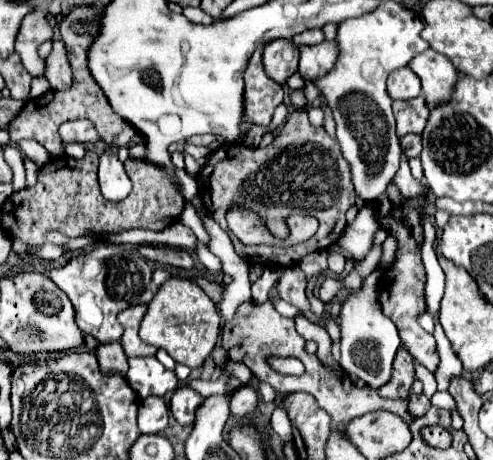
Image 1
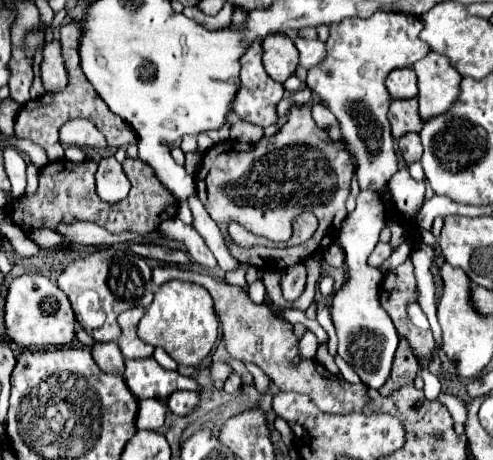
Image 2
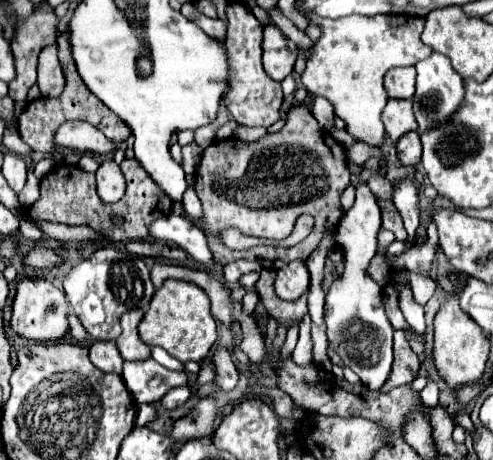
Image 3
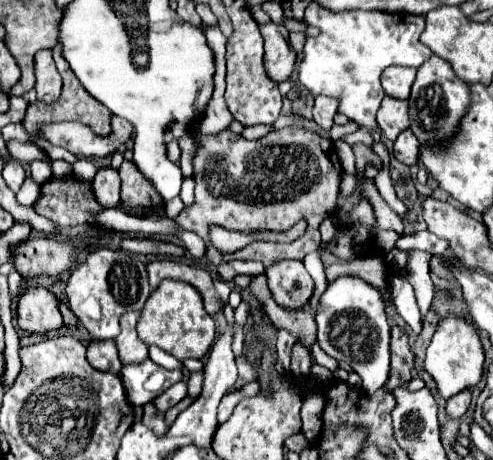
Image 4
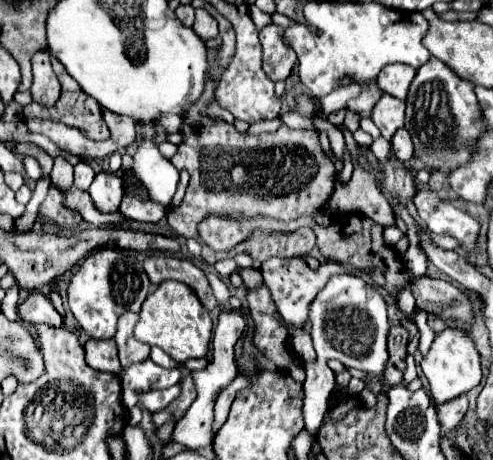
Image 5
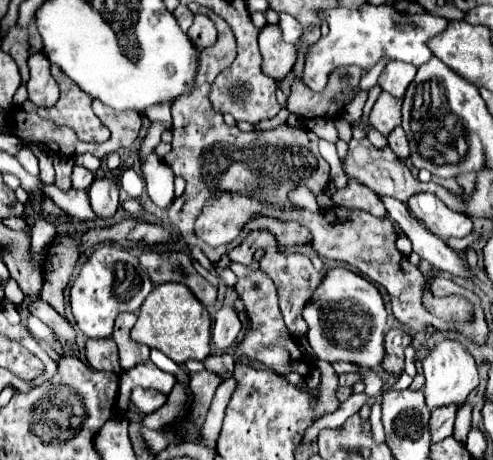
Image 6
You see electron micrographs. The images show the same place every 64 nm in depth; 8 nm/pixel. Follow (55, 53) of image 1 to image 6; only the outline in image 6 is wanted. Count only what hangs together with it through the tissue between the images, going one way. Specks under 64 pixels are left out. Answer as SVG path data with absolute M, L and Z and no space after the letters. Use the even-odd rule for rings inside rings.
M36 52L30 56L28 66L30 66L30 82L28 82L30 102L42 108L54 106L58 100L58 84L50 74L48 58Z

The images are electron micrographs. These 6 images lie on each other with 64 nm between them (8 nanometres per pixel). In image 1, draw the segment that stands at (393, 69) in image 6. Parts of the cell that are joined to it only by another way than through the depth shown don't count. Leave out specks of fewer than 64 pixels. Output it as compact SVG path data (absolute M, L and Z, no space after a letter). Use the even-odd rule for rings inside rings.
M406 66L388 76L388 94L392 100L412 100L422 94L420 78Z

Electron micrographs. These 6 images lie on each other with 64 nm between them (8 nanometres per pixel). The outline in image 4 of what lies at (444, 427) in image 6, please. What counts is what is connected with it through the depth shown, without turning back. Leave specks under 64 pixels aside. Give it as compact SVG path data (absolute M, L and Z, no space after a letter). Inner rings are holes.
M472 390L458 392L456 396L452 396L452 398L448 400L448 406L446 406L448 414L450 414L452 418L458 418L458 416L462 416L462 414L468 410L468 406L470 406L470 400L472 400Z

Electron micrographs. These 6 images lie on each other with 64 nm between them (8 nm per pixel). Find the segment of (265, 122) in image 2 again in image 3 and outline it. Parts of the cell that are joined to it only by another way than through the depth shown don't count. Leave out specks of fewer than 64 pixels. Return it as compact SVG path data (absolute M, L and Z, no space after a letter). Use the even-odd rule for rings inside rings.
M240 2L228 4L228 54L230 54L230 90L226 94L226 108L238 124L244 126L272 126L280 120L282 88L262 68L262 28L254 14Z

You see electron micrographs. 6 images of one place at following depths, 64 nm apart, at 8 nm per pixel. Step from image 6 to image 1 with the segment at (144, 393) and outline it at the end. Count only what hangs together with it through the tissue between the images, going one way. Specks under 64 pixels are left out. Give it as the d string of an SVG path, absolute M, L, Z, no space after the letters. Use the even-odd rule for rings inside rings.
M182 386L174 392L172 400L170 400L170 410L172 410L172 416L176 418L176 422L180 426L192 426L192 420L194 420L194 412L196 412L196 406L202 402L202 396L190 388L190 386Z

